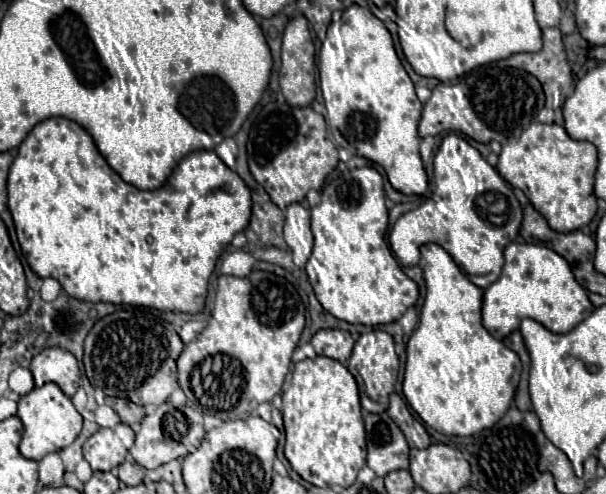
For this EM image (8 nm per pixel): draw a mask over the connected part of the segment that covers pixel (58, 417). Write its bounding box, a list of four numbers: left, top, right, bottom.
[17,383,83,461]

